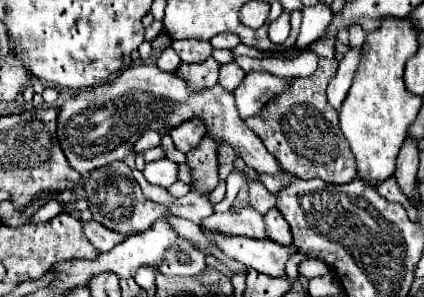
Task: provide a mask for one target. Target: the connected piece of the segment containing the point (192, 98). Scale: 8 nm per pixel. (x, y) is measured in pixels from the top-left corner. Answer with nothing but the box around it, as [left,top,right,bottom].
[58,64,282,176]

